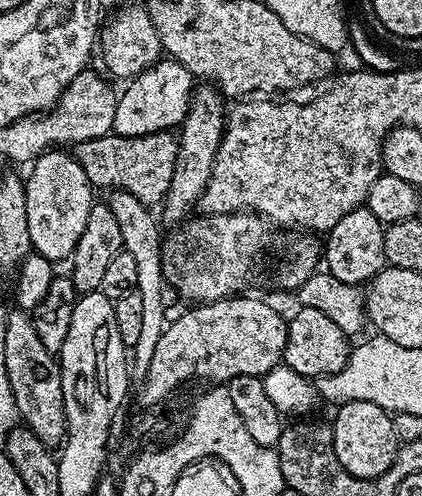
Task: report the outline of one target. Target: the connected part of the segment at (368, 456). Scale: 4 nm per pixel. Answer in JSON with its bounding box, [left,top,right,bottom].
[331,401,399,480]

